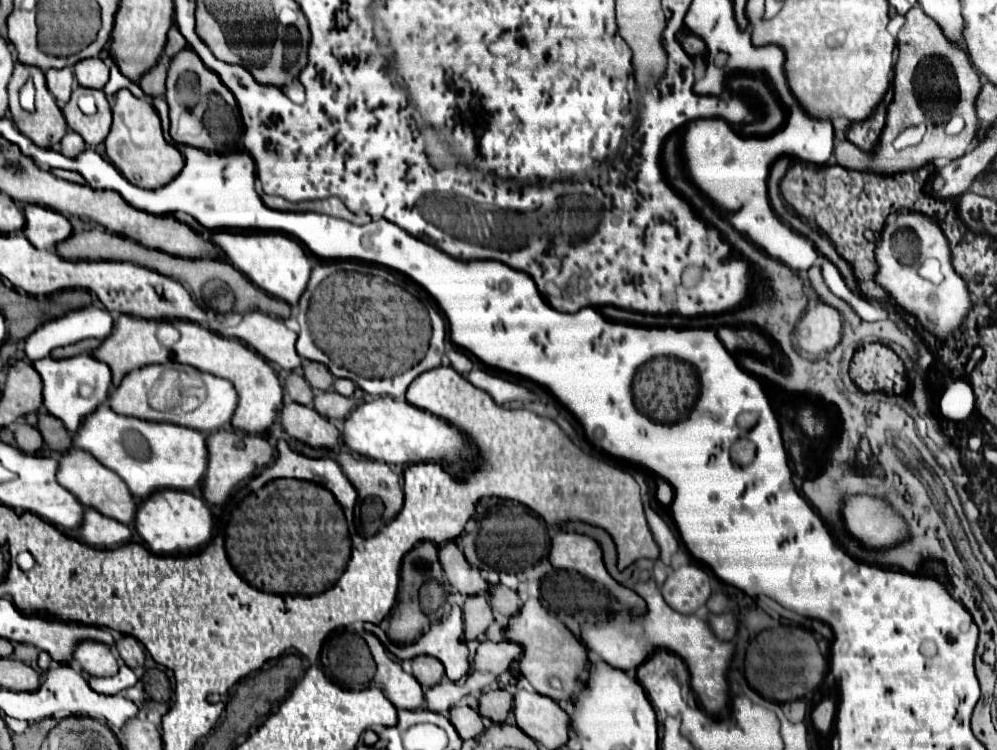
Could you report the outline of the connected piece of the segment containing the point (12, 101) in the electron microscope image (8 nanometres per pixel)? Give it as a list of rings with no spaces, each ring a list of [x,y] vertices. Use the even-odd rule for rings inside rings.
[[[15,61],[15,69],[13,69],[13,75],[11,75],[11,81],[9,81],[9,109],[11,109],[11,119],[15,121],[17,129],[21,129],[23,135],[27,135],[31,141],[35,141],[35,145],[39,145],[39,147],[51,147],[51,149],[59,147],[59,141],[61,141],[61,137],[67,131],[67,125],[65,125],[67,121],[65,121],[61,109],[57,107],[55,97],[47,89],[45,73],[39,67],[31,67],[31,65],[23,65],[23,63]],[[29,77],[33,77],[33,83],[35,83],[35,89],[37,89],[37,97],[35,97],[37,109],[35,109],[35,113],[29,113],[29,111],[21,109],[21,105],[19,105],[19,89],[21,89],[21,85]]]

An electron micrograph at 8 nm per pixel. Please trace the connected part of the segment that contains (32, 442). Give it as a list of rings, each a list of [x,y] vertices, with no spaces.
[[[15,423],[15,429],[13,429],[13,435],[15,435],[15,441],[17,441],[17,447],[25,453],[35,453],[37,449],[41,449],[43,445],[43,437],[41,433],[27,425],[27,423]]]

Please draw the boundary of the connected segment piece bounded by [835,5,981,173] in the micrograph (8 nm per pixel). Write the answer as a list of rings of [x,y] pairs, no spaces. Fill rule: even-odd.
[[[919,5],[911,7],[905,15],[905,25],[897,35],[897,63],[893,77],[893,105],[887,109],[887,125],[883,129],[881,141],[873,153],[847,151],[847,139],[835,143],[835,161],[845,169],[857,171],[877,171],[877,173],[899,173],[909,171],[921,165],[927,165],[935,159],[957,159],[975,145],[979,133],[979,117],[975,109],[977,95],[981,91],[981,81],[977,69],[973,69],[969,55],[963,47],[949,41],[939,29],[939,23],[927,17]],[[953,115],[965,117],[965,129],[957,137],[945,135],[943,127]],[[919,123],[927,125],[923,141],[917,147],[907,147],[897,151],[893,147],[895,137],[905,127],[915,127]]]

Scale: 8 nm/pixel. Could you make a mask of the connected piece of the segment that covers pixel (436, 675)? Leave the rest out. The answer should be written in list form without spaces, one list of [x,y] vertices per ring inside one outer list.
[[[429,655],[415,657],[411,661],[411,667],[413,667],[413,677],[421,683],[423,689],[429,689],[431,685],[435,685],[445,675],[441,661],[435,657],[429,657]]]

